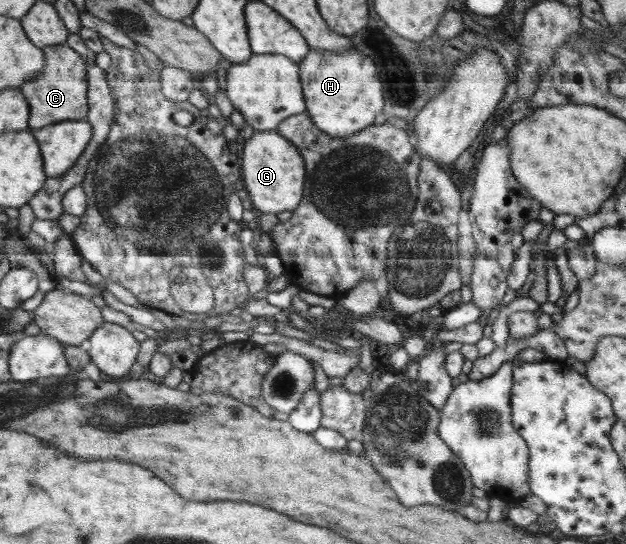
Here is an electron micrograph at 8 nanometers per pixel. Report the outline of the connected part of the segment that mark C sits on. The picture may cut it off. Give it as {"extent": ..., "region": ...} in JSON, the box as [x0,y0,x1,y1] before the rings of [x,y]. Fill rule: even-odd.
{"extent":[25,45,88,129],"region":[[[66,45],[47,47],[44,50],[47,62],[45,72],[39,78],[25,82],[25,98],[33,102],[33,129],[40,129],[61,121],[83,120],[88,116],[88,75],[87,63],[75,50]]]}

